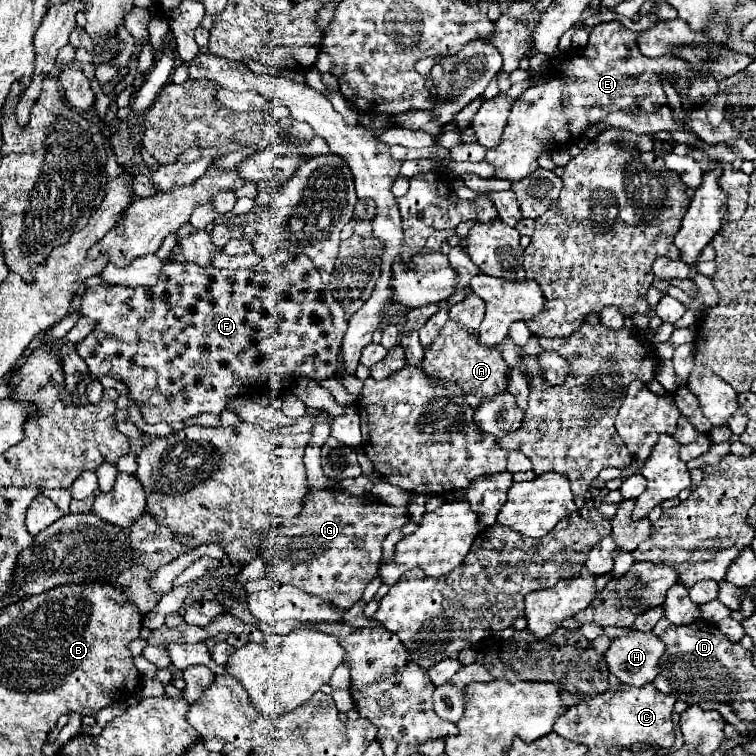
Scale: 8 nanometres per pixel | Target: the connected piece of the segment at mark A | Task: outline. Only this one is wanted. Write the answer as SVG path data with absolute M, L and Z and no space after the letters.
M469 294L463 302L451 306L449 320L431 344L425 350L423 370L433 380L449 380L463 388L467 402L475 408L481 404L483 398L495 396L507 390L507 376L505 364L501 354L495 348L483 348L479 344L479 324L485 314L485 302L479 296Z

